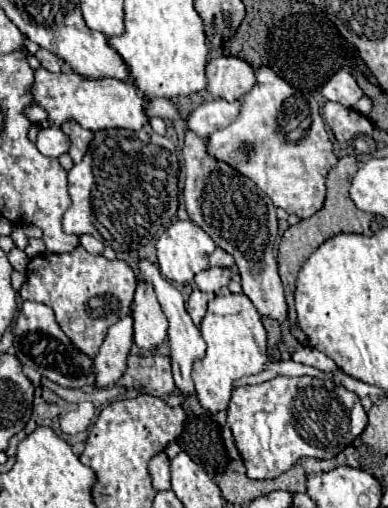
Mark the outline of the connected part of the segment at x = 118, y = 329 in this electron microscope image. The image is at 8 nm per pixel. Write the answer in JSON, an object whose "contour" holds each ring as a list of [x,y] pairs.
{"contour":[[[129,312],[109,328],[107,338],[101,344],[101,350],[95,356],[97,386],[103,388],[111,382],[117,382],[123,376],[125,358],[131,350],[131,344],[133,344],[133,316]]]}

